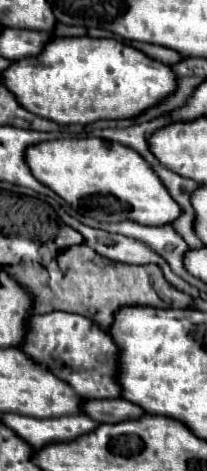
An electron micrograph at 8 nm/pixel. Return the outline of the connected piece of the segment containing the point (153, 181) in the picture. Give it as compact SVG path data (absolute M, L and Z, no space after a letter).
M60 138L26 148L26 164L38 182L56 192L82 216L98 222L132 220L146 226L170 224L180 206L170 198L152 168L134 150L100 138Z

